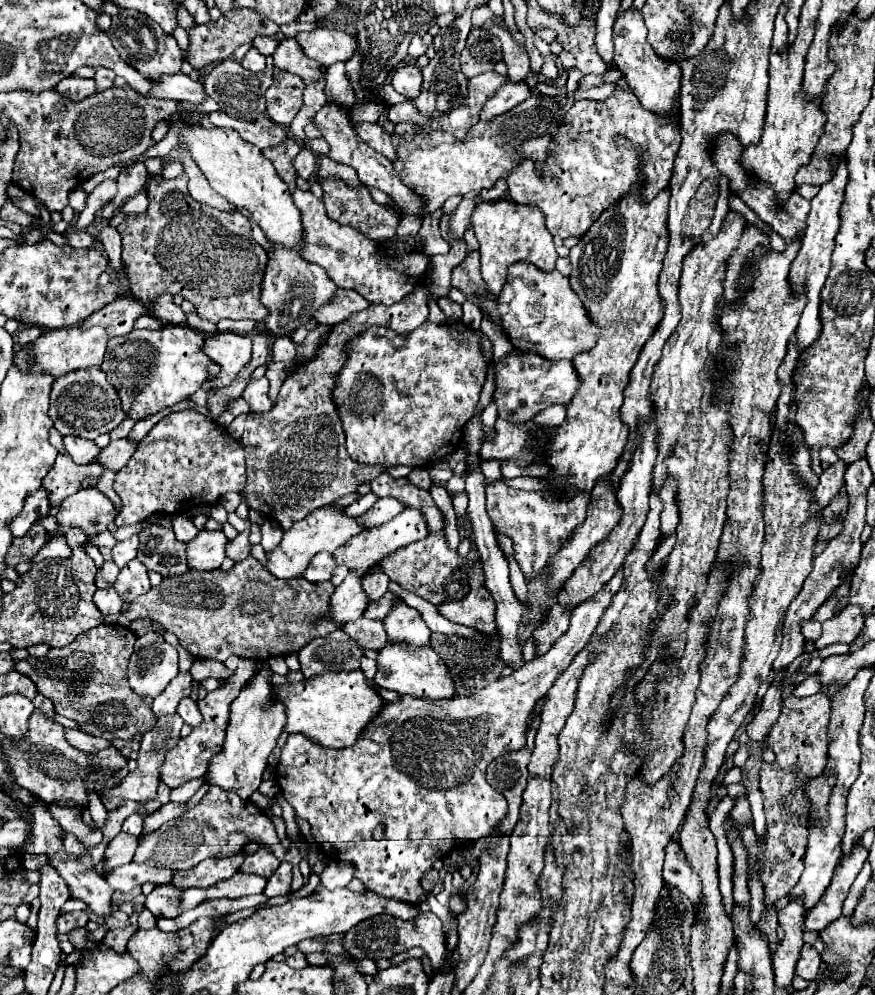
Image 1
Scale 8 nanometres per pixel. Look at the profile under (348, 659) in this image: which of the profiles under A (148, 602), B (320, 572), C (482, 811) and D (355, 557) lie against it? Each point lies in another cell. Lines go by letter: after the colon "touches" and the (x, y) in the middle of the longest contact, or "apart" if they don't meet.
A: touches (318, 637)
B: apart
C: apart
D: apart

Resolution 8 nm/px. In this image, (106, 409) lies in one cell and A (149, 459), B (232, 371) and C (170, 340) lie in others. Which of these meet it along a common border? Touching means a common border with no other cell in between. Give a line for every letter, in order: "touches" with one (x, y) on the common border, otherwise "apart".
A: apart
B: apart
C: touches (115, 390)

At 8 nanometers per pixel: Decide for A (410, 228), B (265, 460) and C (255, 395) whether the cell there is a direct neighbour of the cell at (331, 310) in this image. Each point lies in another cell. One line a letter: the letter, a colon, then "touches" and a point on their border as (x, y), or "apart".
A: apart
B: touches (351, 315)
C: apart

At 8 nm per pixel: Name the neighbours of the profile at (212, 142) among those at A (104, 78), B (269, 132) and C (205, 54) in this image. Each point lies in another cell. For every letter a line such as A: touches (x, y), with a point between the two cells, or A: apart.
A: apart
B: touches (240, 136)
C: apart

